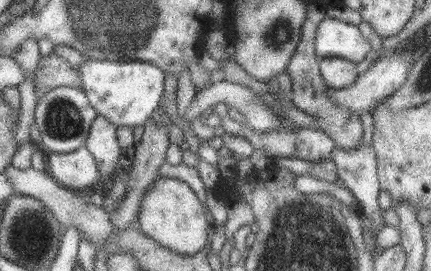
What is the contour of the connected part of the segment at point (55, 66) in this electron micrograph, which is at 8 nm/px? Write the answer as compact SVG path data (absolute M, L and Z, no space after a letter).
M57 52L52 56L44 56L37 73L38 98L64 86L84 88L82 87L82 79L80 79L82 75L80 75L78 68L72 67L70 63L64 61Z

